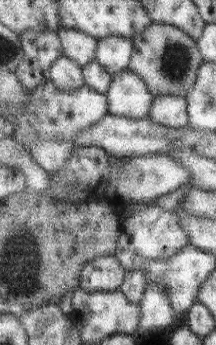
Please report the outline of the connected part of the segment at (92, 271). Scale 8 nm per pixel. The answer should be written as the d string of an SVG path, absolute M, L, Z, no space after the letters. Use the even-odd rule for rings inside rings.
M101 256L83 272L82 288L92 292L119 291L125 285L128 273L117 256Z

